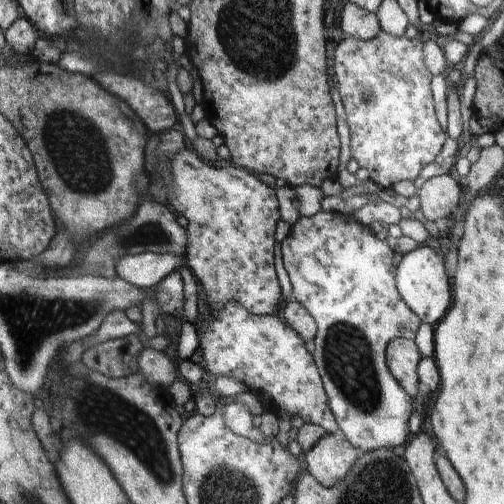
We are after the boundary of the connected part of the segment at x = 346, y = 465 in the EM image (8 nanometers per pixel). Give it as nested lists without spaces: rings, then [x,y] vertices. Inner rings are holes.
[[[326,433],[316,446],[306,452],[306,468],[322,486],[332,488],[332,484],[336,484],[338,478],[350,470],[360,454],[360,449],[354,448],[348,439],[340,440]]]

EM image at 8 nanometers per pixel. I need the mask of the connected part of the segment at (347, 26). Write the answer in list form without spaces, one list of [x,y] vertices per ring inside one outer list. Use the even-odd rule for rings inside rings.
[[[350,2],[343,8],[340,26],[346,36],[362,40],[374,38],[381,30],[376,13],[372,14]]]

